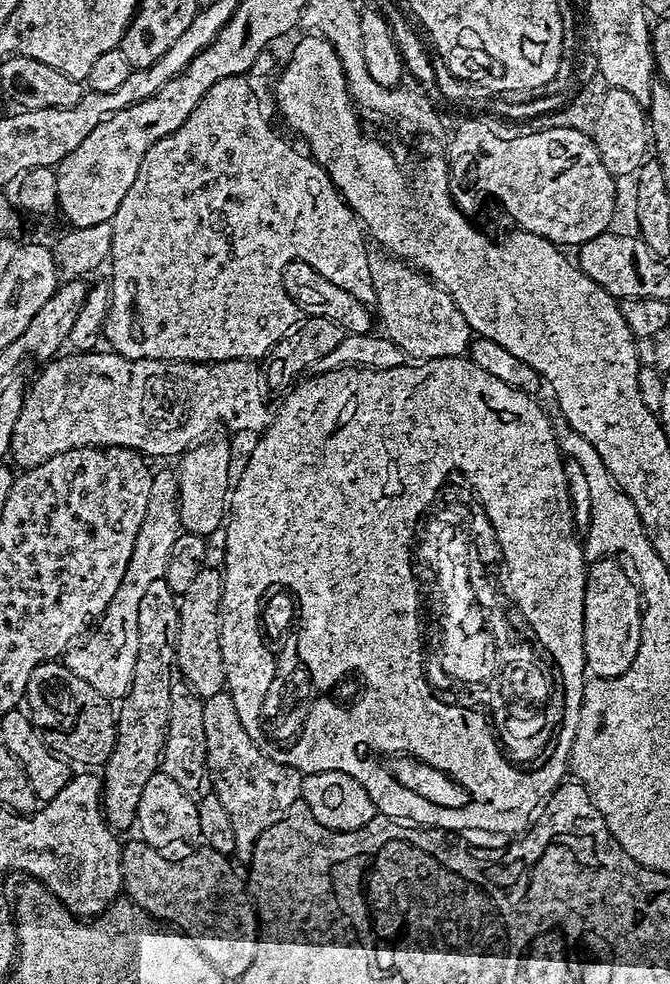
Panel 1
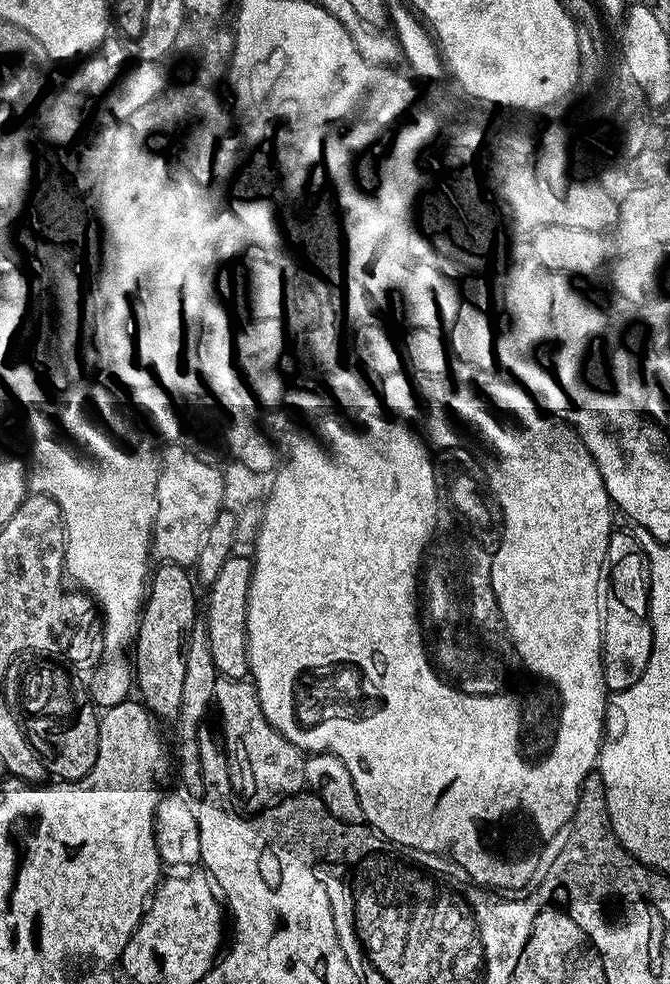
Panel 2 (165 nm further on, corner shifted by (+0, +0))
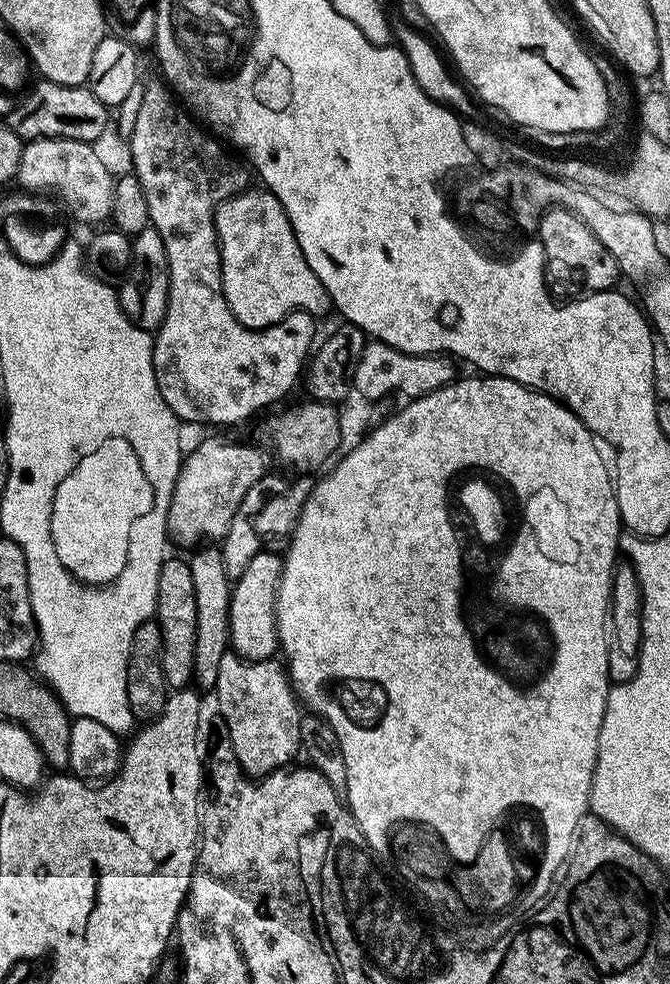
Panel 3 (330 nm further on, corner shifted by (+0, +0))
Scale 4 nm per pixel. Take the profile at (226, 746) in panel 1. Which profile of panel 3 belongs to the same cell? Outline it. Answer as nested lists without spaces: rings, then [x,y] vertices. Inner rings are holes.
[[[229,650],[222,654],[214,695],[220,716],[228,727],[226,738],[234,746],[234,754],[246,776],[269,776],[280,768],[289,767],[295,761],[292,759],[301,755],[302,705],[287,667],[279,659],[254,662],[243,660]]]

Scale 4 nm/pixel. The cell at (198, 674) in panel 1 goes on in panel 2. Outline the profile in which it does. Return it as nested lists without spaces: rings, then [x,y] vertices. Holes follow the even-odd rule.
[[[233,554],[228,557],[226,566],[218,570],[218,578],[207,589],[208,592],[208,641],[210,654],[214,654],[216,671],[221,677],[242,680],[248,671],[248,631],[246,630],[246,610],[248,591],[252,577],[252,560],[249,557]]]

